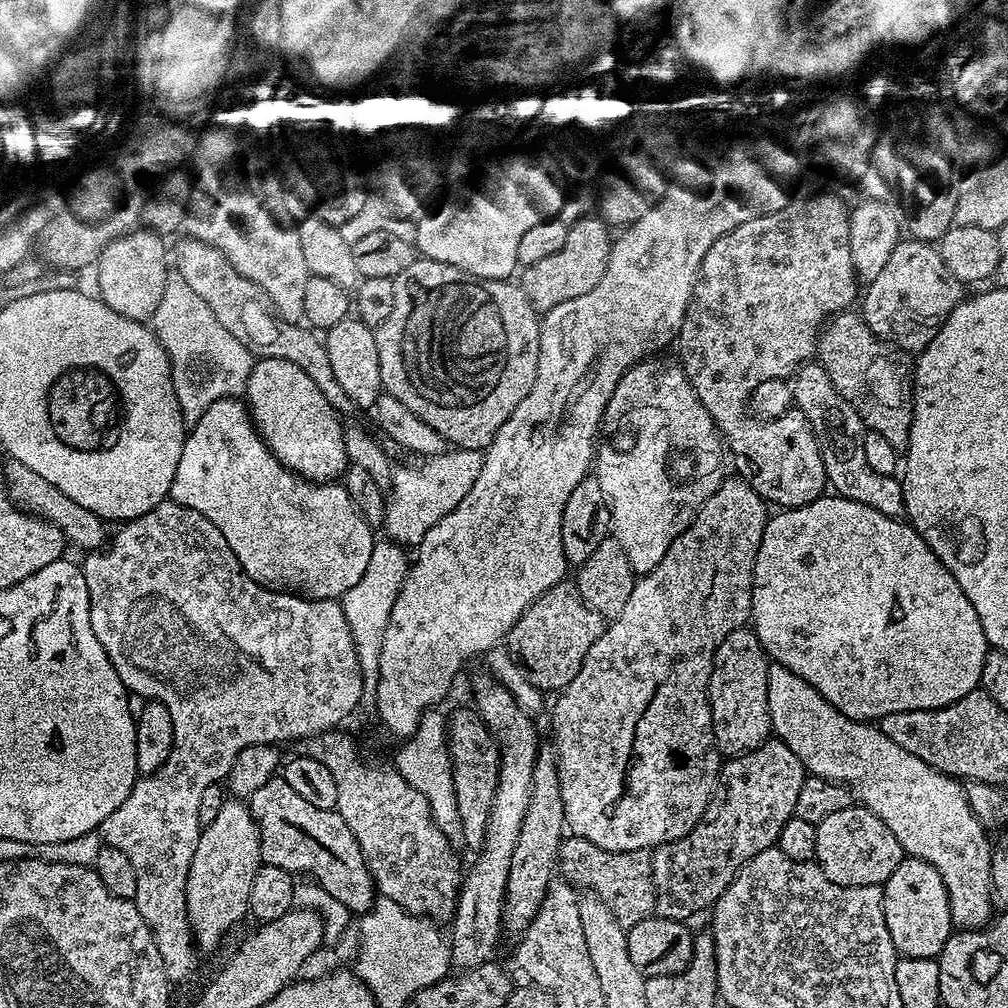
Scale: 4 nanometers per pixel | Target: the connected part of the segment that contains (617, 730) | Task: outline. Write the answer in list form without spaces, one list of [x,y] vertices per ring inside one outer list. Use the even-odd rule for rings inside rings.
[[[726,478],[718,486],[718,490],[714,490],[714,494],[710,494],[710,498],[706,498],[702,502],[702,506],[696,511],[696,517],[690,522],[690,526],[686,526],[686,530],[682,534],[678,534],[678,538],[674,538],[674,542],[670,542],[670,550],[666,550],[666,558],[662,558],[662,562],[658,562],[658,566],[654,566],[654,570],[643,573],[637,579],[634,590],[630,590],[630,598],[623,608],[622,614],[611,617],[610,623],[605,627],[602,638],[598,638],[594,642],[594,646],[590,646],[586,658],[582,658],[582,666],[578,670],[578,674],[574,674],[574,678],[562,691],[555,697],[556,705],[552,708],[552,737],[551,743],[556,750],[558,758],[558,778],[562,782],[562,806],[564,807],[564,823],[567,831],[574,836],[586,838],[586,842],[594,842],[594,846],[602,846],[602,850],[614,850],[615,852],[629,852],[630,850],[642,850],[647,848],[655,850],[661,844],[669,844],[678,838],[682,838],[686,834],[690,834],[690,830],[694,830],[694,826],[699,820],[704,819],[704,811],[712,797],[712,791],[716,789],[716,785],[720,778],[720,769],[722,767],[722,753],[716,746],[716,735],[714,734],[714,726],[712,725],[712,711],[710,710],[710,702],[708,701],[708,687],[710,686],[710,674],[712,673],[712,663],[714,662],[714,654],[718,650],[718,646],[722,646],[722,638],[726,638],[726,634],[734,634],[734,630],[745,627],[752,619],[752,575],[754,574],[754,562],[758,558],[758,546],[762,546],[762,534],[768,525],[770,515],[769,505],[765,500],[757,494],[755,490],[749,486],[744,479]]]

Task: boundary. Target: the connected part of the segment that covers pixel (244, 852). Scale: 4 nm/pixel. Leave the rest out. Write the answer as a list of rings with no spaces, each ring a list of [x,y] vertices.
[[[236,798],[225,799],[222,810],[218,810],[214,822],[203,825],[198,846],[194,850],[194,862],[190,862],[190,874],[186,878],[186,906],[192,926],[193,941],[201,953],[212,952],[224,940],[224,935],[248,916],[250,885],[254,883],[254,874],[261,866],[260,831],[256,819],[247,803]]]

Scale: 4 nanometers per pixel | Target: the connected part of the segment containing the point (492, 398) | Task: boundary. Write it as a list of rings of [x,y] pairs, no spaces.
[[[417,258],[402,274],[398,274],[394,280],[394,310],[375,329],[376,341],[378,342],[378,366],[382,369],[382,389],[387,395],[398,398],[402,406],[407,406],[426,426],[434,426],[438,434],[449,445],[459,448],[487,449],[492,439],[502,430],[502,426],[518,410],[518,402],[530,394],[530,386],[534,386],[534,378],[538,374],[538,354],[540,353],[540,321],[535,306],[526,298],[523,288],[519,283],[511,279],[487,280],[466,274],[446,262],[434,262]]]

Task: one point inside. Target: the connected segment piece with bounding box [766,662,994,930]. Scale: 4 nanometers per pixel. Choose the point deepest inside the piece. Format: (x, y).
(929, 812)

